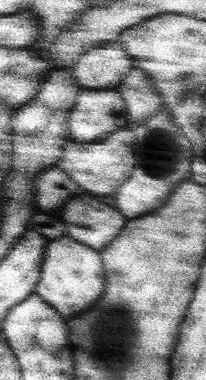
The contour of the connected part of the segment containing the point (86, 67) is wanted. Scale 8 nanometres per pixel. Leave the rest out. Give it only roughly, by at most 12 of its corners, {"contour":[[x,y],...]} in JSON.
{"contour":[[120,42],[72,66],[85,88],[113,88],[133,68]]}

